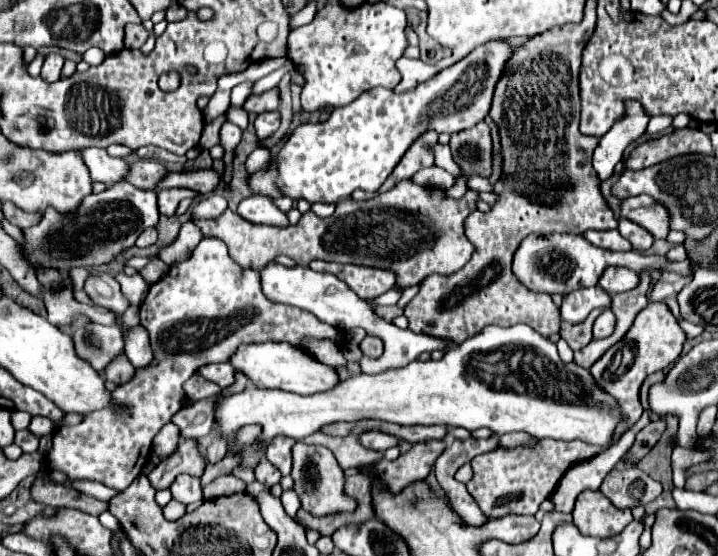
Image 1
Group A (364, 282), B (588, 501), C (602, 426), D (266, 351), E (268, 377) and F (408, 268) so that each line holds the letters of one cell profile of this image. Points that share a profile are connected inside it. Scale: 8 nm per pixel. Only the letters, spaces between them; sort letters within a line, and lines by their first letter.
A
B
C
D E
F

